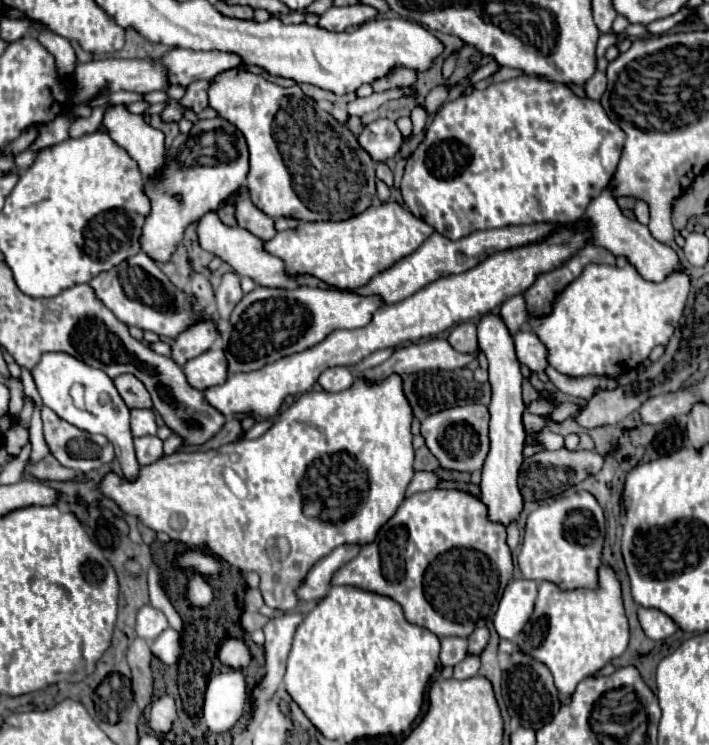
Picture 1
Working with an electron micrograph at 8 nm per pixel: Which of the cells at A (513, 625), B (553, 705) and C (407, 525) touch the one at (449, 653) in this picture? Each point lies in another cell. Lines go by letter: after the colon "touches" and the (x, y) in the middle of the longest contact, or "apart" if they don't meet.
A: apart
B: apart
C: touches (454, 636)

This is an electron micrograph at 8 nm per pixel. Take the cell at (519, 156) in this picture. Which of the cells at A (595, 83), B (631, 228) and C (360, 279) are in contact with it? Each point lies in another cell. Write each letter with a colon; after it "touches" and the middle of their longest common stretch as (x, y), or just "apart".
A: touches (592, 98)
B: touches (592, 200)
C: touches (418, 217)

